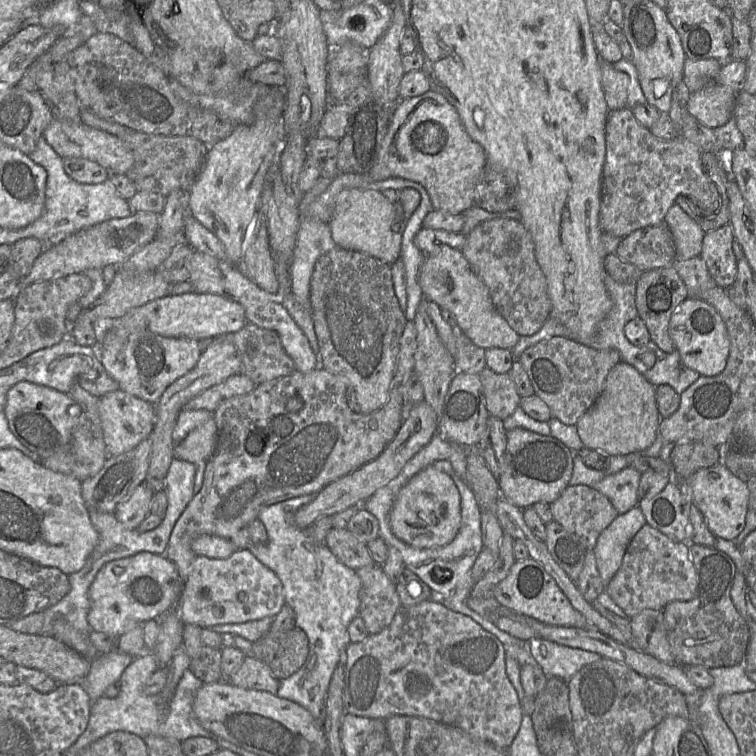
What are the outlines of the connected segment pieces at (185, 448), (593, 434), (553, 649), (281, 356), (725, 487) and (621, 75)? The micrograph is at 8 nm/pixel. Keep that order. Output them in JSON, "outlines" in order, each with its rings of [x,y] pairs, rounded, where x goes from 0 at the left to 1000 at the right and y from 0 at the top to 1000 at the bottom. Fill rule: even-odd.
{"outlines":[[[[283,550],[251,571],[230,590],[230,606],[257,614],[272,612],[290,586]]],[[[819,479],[806,491],[794,524],[761,563],[772,591],[820,603],[858,593],[869,578],[873,556],[866,511],[835,483]]],[[[716,844],[698,848],[701,862],[726,896],[738,896],[751,902],[772,881],[795,873],[792,865],[745,854]]],[[[327,426],[311,440],[294,443],[307,452],[319,472],[319,495],[339,509],[381,497],[393,491],[376,463],[369,443]]],[[[956,612],[923,622],[907,636],[896,636],[927,677],[937,700],[947,712],[971,714],[983,702],[991,673],[987,635],[971,628]]],[[[794,77],[796,115],[799,130],[806,147],[829,142],[829,116],[832,101],[824,94],[817,94],[804,82],[796,82]]]]}

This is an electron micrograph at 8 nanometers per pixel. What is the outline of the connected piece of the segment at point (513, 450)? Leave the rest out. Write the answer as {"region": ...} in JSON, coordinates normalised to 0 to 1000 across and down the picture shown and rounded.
{"region":[[[692,566],[669,571],[669,597],[659,632],[663,656],[692,676],[709,665],[733,664],[753,643],[758,622],[758,597],[742,583]]]}

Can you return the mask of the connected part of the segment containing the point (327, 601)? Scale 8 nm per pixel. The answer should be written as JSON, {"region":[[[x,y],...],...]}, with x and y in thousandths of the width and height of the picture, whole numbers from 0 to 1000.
{"region":[[[419,653],[401,655],[345,673],[341,687],[352,698],[354,716],[349,721],[331,720],[327,726],[368,762],[376,779],[376,800],[388,806],[390,828],[398,831],[409,845],[409,866],[405,876],[384,896],[370,899],[365,919],[397,931],[425,955],[425,940],[440,889],[456,870],[456,860],[463,852],[460,828],[475,813],[478,766],[470,754],[451,745],[433,721],[415,718],[407,712],[403,701],[396,700],[388,693],[388,683],[392,676],[411,665],[418,656]]]}

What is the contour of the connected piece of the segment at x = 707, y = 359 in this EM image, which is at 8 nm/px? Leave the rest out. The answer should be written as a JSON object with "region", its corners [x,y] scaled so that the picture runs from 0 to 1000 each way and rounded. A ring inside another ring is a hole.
{"region":[[[917,394],[905,397],[888,418],[885,443],[903,481],[926,497],[948,497],[959,488],[966,450],[954,418],[935,398]]]}

